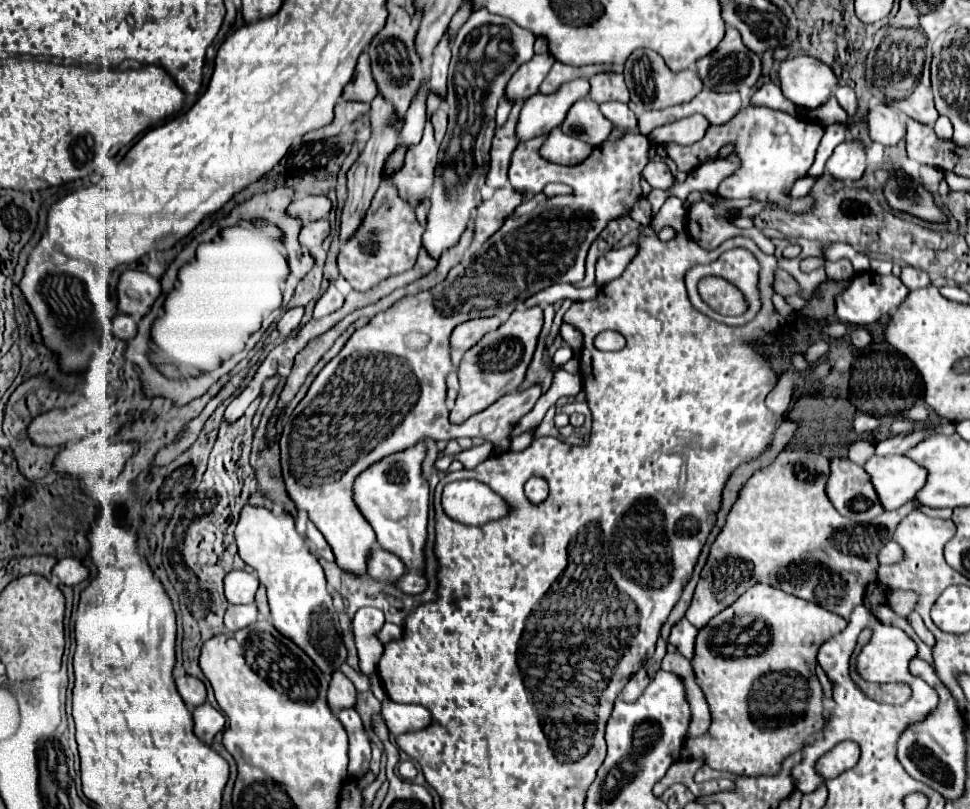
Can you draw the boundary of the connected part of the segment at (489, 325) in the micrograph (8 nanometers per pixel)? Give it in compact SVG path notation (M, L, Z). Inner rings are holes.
M477 318L477 320L469 320L465 324L459 324L449 340L451 346L451 356L454 360L462 357L463 354L477 344L487 332L495 330L501 324L499 318Z

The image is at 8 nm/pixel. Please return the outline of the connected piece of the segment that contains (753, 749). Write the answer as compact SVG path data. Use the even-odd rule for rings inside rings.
M755 584L745 594L741 594L733 606L727 606L715 618L711 618L695 638L695 654L691 658L691 666L709 702L713 722L703 736L685 742L687 748L683 748L681 756L693 760L705 758L709 768L733 772L739 776L777 774L785 756L801 750L805 736L821 730L823 726L823 692L819 680L811 672L817 664L817 648L827 638L839 634L845 626L845 618L817 606L815 602L805 602L767 584Z

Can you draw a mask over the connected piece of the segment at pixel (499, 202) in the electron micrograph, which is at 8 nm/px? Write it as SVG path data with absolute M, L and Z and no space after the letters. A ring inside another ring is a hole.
M503 186L493 192L493 196L477 208L477 218L475 218L475 240L479 244L487 242L489 236L493 236L505 218L513 214L513 210L523 202L523 194L517 194L513 186Z

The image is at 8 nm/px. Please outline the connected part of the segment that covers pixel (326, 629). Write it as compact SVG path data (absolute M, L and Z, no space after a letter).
M245 506L235 530L235 540L239 546L239 556L257 572L261 584L267 588L273 626L285 634L285 638L297 642L297 646L301 646L301 650L313 658L315 666L325 676L339 670L347 660L339 616L327 592L323 568L297 534L293 518L289 514L273 516L265 508Z

